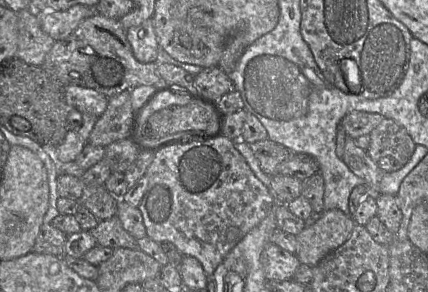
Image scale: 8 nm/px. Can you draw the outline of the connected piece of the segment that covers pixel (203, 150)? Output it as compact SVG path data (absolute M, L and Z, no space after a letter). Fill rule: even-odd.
M225 136L209 141L196 141L186 145L166 147L155 154L154 160L148 167L145 175L148 179L148 188L138 208L143 217L147 236L157 243L170 242L174 244L184 256L195 257L199 260L207 275L212 275L226 255L275 207L275 199L269 188L255 176L245 158L235 148L234 140Z

